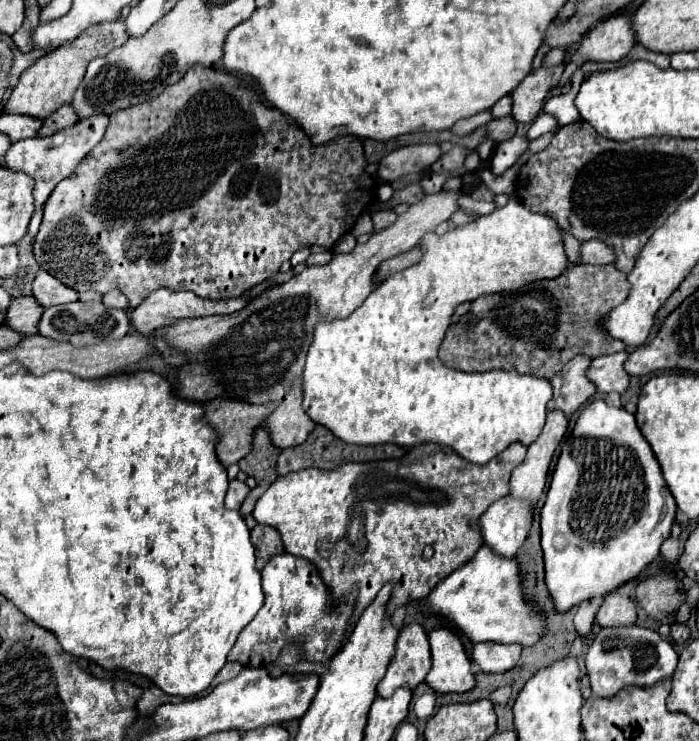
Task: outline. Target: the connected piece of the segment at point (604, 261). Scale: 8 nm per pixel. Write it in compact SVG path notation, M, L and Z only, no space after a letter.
M591 239L581 243L581 259L583 263L591 263L591 265L609 265L609 263L615 263L617 255L615 255L615 249L609 247L607 243L599 239Z

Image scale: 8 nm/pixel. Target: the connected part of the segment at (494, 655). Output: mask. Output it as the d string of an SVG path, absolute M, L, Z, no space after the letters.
M475 643L473 663L485 673L505 673L513 669L521 655L521 645L501 645L501 643Z

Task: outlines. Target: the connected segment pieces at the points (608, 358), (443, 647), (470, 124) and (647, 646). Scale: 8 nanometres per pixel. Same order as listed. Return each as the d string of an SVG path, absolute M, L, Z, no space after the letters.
M627 351L613 353L613 355L603 355L591 361L587 377L597 385L599 393L625 393L629 387L629 373L623 369L623 363L627 359Z
M437 627L429 633L433 667L427 685L437 693L465 693L475 687L471 661L465 653L461 637L451 627Z
M483 111L483 113L479 113L479 115L469 117L469 119L457 121L457 123L451 127L451 131L453 131L455 135L469 135L469 133L473 133L477 127L487 125L489 121L491 121L491 111Z
M639 625L601 629L585 657L587 675L591 679L591 691L595 697L613 697L629 685L651 687L653 683L671 677L677 667L677 661L679 655L669 641L665 641L657 631Z

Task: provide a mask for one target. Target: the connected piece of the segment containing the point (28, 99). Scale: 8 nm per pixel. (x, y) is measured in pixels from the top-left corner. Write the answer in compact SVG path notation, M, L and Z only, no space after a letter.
M123 19L97 23L85 29L77 39L57 47L55 51L47 53L37 63L33 63L27 71L23 71L17 87L11 91L11 97L5 103L5 113L21 113L21 115L37 117L37 119L47 119L61 105L67 105L73 101L73 95L83 81L89 61L95 57L107 55L115 47L121 47L127 39L129 39L129 33L125 29Z

